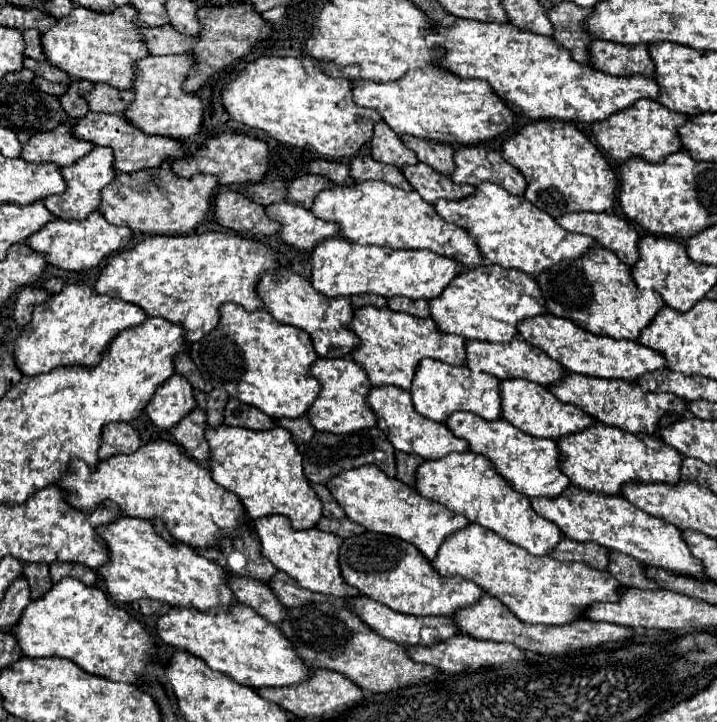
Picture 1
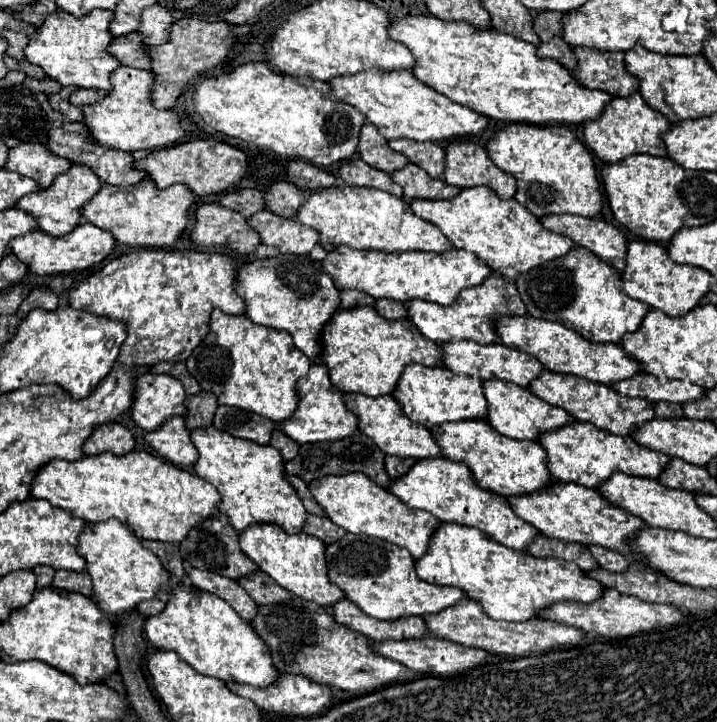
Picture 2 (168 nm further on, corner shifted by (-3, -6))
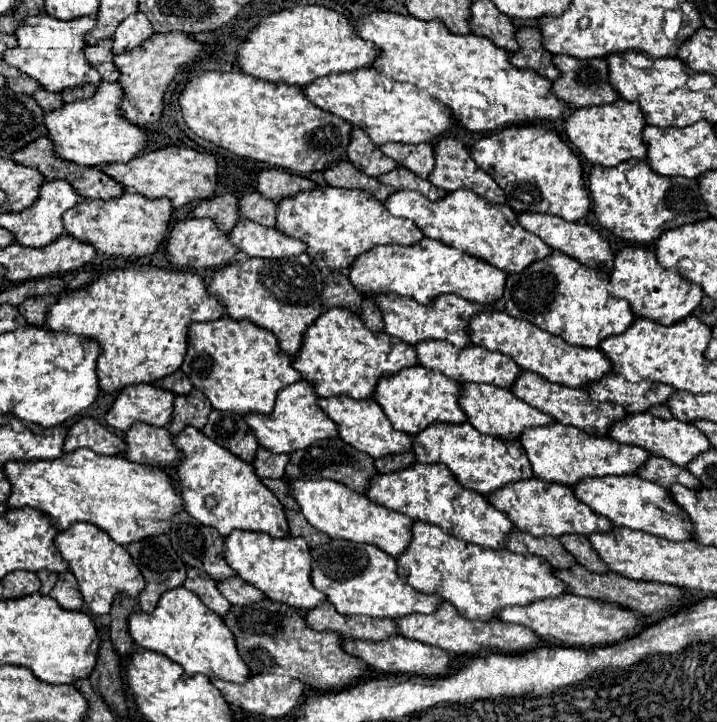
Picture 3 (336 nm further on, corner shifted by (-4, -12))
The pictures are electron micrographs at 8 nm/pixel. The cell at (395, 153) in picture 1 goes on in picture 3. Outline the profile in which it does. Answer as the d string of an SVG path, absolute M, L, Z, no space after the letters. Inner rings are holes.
M353 128L353 132L351 132L347 156L355 164L355 168L359 168L361 172L365 172L367 176L373 176L373 178L397 168L397 162L391 160L389 156L385 156L379 150L379 146L373 144L371 138L367 136L367 132L363 132L361 128Z

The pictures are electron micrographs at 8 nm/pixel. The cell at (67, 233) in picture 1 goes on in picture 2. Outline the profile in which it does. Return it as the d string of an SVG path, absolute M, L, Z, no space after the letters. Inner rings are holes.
M84 222L84 224L76 226L70 234L60 236L60 238L48 236L40 230L28 232L24 236L10 240L8 248L10 248L10 252L14 252L14 256L20 262L24 262L28 266L28 272L44 276L44 274L64 274L64 272L74 272L74 270L86 270L86 268L102 262L112 252L114 238L110 232L104 232L90 222Z

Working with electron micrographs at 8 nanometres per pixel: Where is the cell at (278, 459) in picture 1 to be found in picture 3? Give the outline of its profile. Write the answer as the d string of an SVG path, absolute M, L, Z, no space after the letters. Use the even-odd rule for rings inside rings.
M185 428L175 436L177 448L185 454L183 464L179 464L179 488L185 500L185 510L199 518L201 524L217 528L223 536L229 536L233 530L253 530L267 532L273 538L283 538L289 534L289 524L285 508L279 498L261 482L251 462L231 454L227 448L221 448L209 440L199 428ZM213 496L217 500L215 508L205 504L205 498Z

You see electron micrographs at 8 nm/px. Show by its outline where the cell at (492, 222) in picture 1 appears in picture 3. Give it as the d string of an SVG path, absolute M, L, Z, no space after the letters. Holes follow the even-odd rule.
M399 190L391 194L391 200L385 200L385 208L393 216L413 220L427 238L439 240L469 256L485 260L507 274L523 272L527 266L547 258L553 252L539 236L519 226L517 214L507 204L491 206L487 200L471 190L455 190L437 202L427 200L419 192Z

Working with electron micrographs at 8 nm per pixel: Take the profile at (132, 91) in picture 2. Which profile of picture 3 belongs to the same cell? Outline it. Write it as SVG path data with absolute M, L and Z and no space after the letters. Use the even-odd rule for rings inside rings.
M101 82L93 98L77 100L49 112L45 124L49 138L57 146L57 156L83 166L101 166L113 162L129 162L131 158L141 154L151 142L151 134L145 128L123 118L123 96L125 92L119 82Z

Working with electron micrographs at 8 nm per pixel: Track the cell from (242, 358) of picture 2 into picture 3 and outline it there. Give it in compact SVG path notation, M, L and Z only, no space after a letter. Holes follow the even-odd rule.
M233 318L191 324L187 354L181 370L189 376L193 386L209 398L215 410L237 412L243 416L253 412L271 414L279 390L303 380L301 374L293 368L293 360L279 350L279 342L269 330L253 326L247 320L237 322Z

